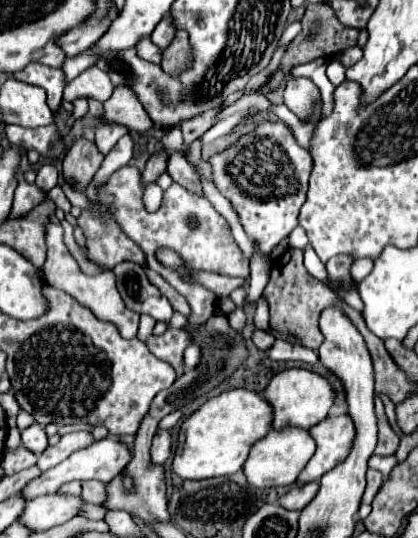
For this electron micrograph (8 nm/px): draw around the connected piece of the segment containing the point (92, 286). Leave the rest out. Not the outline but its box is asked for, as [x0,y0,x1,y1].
[44,222,138,340]

